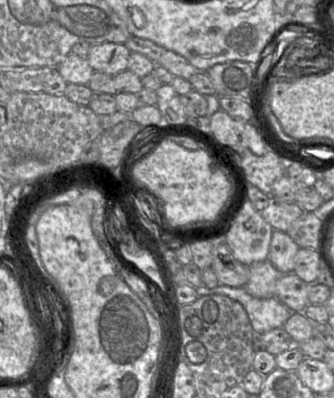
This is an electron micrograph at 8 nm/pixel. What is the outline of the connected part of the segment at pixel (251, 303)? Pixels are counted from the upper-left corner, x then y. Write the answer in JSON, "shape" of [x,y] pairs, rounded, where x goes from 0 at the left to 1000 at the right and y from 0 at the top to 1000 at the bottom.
{"shape":[[[653,716],[641,724],[584,724],[593,746],[659,739],[716,759],[734,776],[763,839],[787,839],[823,824],[844,824],[877,781],[865,779],[826,746],[766,749],[728,721]]]}

